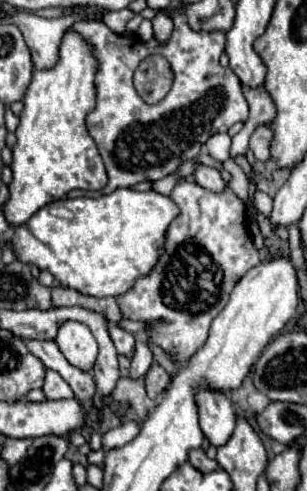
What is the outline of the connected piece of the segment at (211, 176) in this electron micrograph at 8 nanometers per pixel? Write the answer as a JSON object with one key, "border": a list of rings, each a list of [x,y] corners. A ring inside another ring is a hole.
{"border":[[[195,163],[195,171],[193,171],[193,177],[195,181],[201,185],[201,187],[207,187],[211,191],[221,191],[227,183],[221,179],[219,171],[213,169],[213,167],[207,167],[207,165],[201,165],[201,163]]]}

